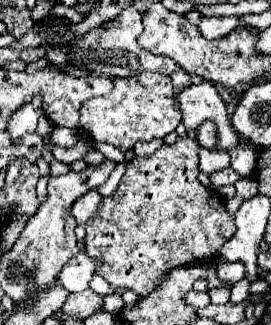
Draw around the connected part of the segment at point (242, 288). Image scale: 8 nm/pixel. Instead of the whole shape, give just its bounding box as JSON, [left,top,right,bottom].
[231,279,249,303]

